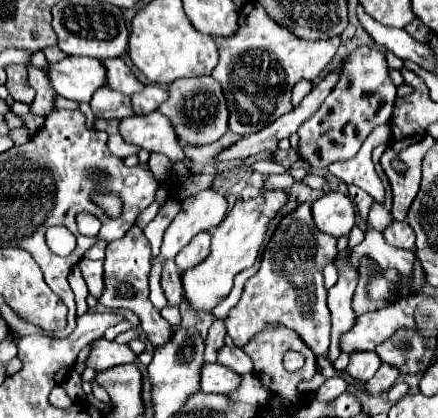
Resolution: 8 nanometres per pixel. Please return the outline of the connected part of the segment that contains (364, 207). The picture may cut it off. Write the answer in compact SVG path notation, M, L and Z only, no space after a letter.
M349 187L349 195L353 197L353 201L355 201L357 209L359 209L359 215L365 219L367 227L371 227L371 223L367 221L367 215L369 215L369 211L371 211L373 199L371 199L371 197L369 197L365 191L359 191L359 187Z

